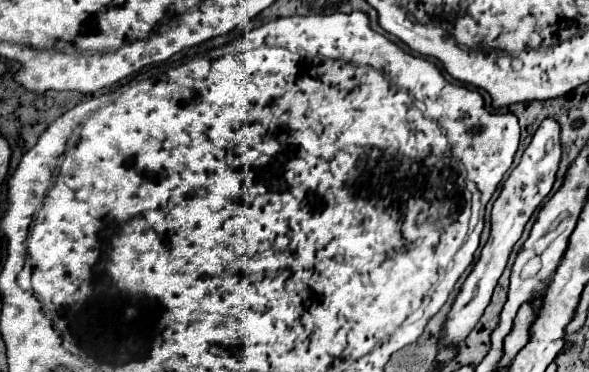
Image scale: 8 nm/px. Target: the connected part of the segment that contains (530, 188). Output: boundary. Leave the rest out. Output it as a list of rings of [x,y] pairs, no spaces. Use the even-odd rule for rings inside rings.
[[[546,119],[540,125],[540,129],[536,131],[536,135],[532,137],[532,143],[524,151],[518,167],[510,173],[510,177],[502,185],[502,191],[492,207],[490,239],[484,245],[478,263],[474,265],[474,269],[470,271],[466,281],[462,283],[462,287],[452,303],[452,309],[446,319],[446,327],[442,329],[442,337],[438,339],[438,347],[458,347],[468,337],[468,333],[476,327],[476,323],[478,323],[480,315],[484,313],[486,305],[490,303],[492,291],[506,267],[512,245],[520,239],[530,215],[540,207],[544,197],[550,193],[554,175],[558,171],[558,163],[560,163],[560,129],[556,129],[556,121]]]

